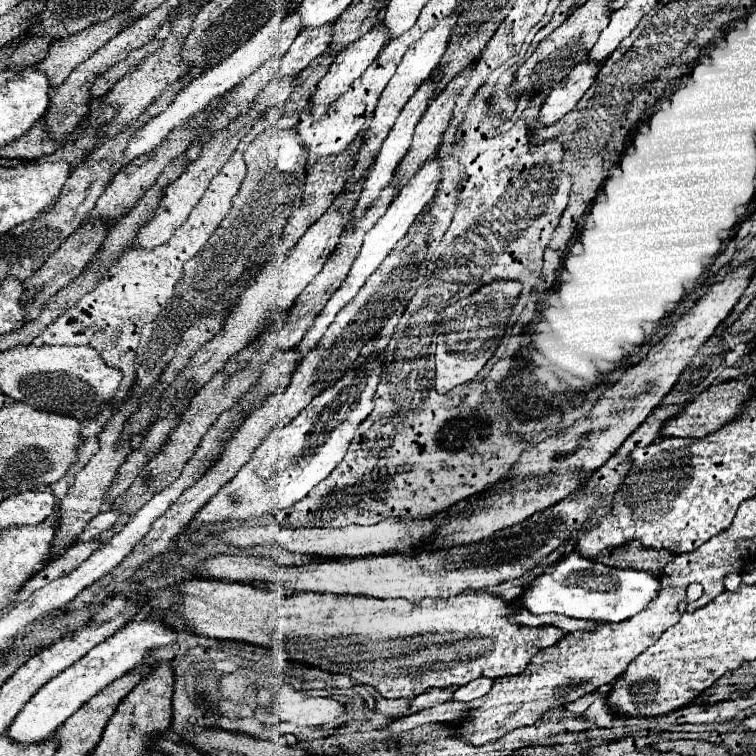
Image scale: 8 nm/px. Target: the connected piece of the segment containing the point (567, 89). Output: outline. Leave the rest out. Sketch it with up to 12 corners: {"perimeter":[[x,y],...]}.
{"perimeter":[[583,61],[555,85],[537,123],[555,125],[593,85],[597,63]]}

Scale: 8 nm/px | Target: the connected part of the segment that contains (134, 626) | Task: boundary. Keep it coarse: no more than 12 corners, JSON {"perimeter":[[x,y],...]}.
{"perimeter":[[153,619],[133,621],[47,681],[7,729],[45,741],[105,685],[173,643]]}

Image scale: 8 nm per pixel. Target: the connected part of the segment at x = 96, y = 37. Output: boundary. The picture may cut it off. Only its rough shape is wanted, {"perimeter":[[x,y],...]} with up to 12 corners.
{"perimeter":[[127,11],[55,41],[35,69],[59,87],[121,31]]}

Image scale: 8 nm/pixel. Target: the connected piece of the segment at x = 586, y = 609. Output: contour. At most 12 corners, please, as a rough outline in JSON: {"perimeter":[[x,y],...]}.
{"perimeter":[[565,555],[519,597],[535,615],[625,621],[661,591],[649,571]]}

